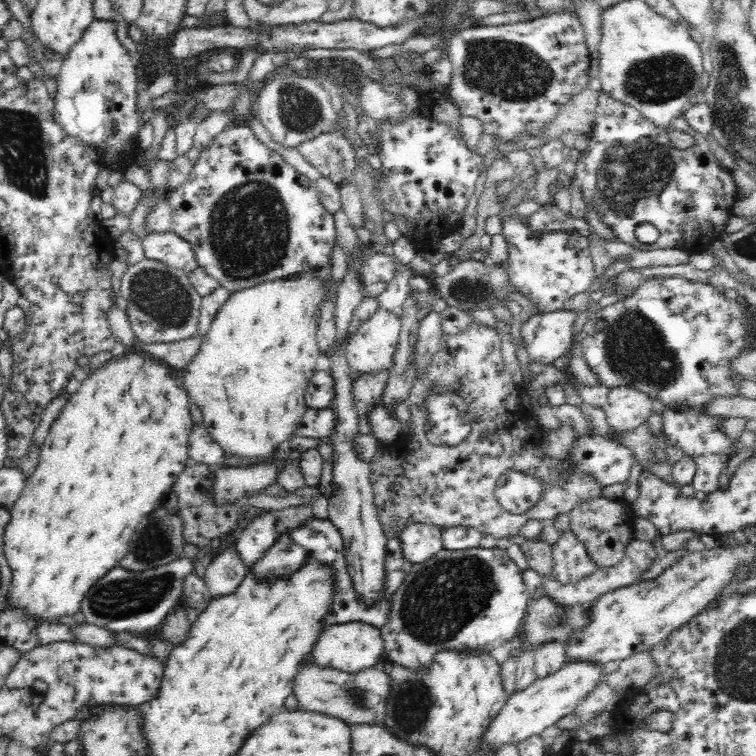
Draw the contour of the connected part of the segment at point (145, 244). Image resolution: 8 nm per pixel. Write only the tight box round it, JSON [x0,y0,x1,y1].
[135,233,200,273]

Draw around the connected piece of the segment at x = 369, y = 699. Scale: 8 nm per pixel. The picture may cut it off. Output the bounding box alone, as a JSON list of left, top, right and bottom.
[292,660,392,726]

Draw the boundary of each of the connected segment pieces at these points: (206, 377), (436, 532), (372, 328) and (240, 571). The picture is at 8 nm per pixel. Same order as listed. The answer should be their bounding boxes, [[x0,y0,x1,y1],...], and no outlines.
[[182,273,326,461],[399,522,444,564],[343,307,401,376],[200,540,248,598]]

